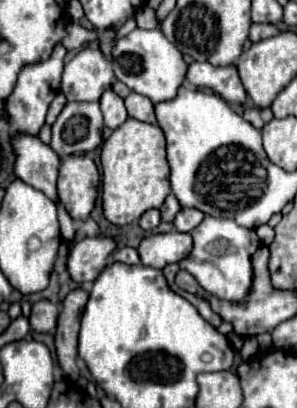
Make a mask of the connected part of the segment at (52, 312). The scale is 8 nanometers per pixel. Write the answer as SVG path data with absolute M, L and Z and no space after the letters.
M43 300L43 302L37 302L31 310L31 316L29 316L29 322L31 322L31 328L35 332L39 330L47 330L47 332L53 332L55 330L55 324L57 324L57 306L51 304L49 300Z

